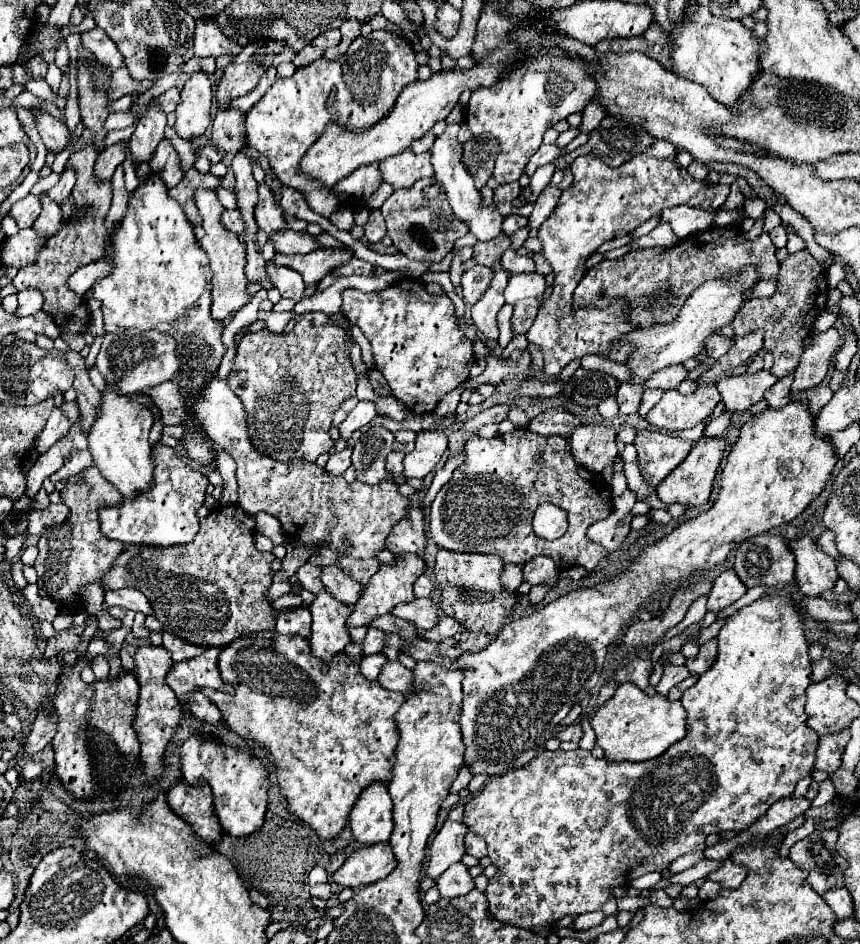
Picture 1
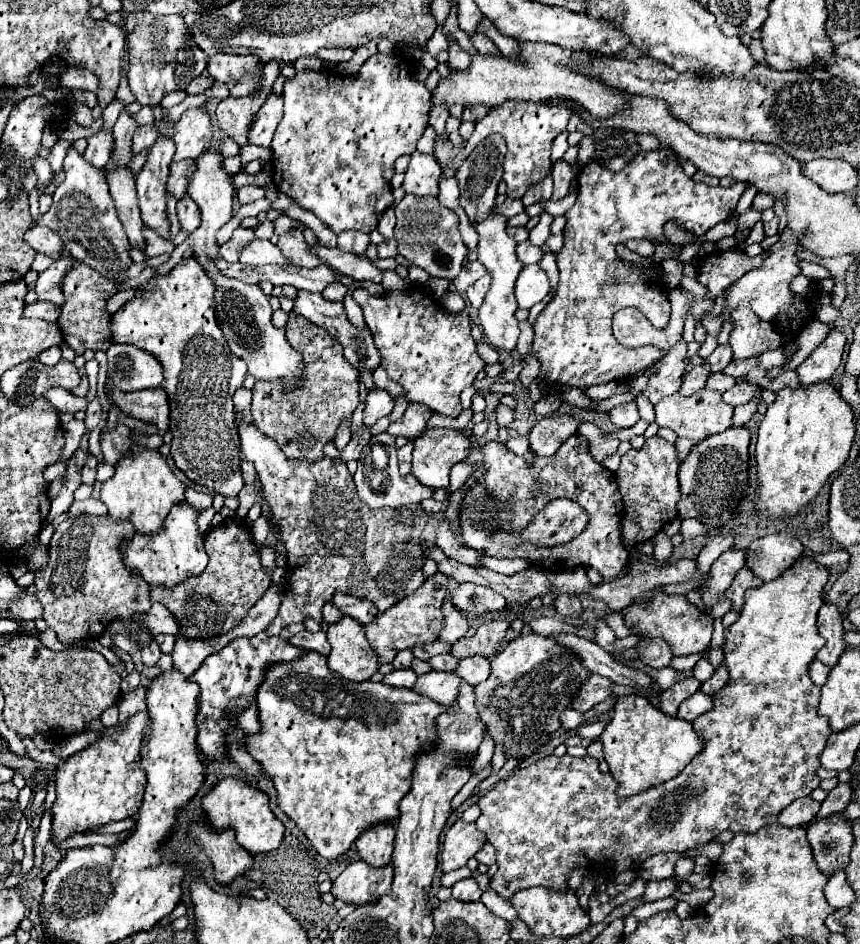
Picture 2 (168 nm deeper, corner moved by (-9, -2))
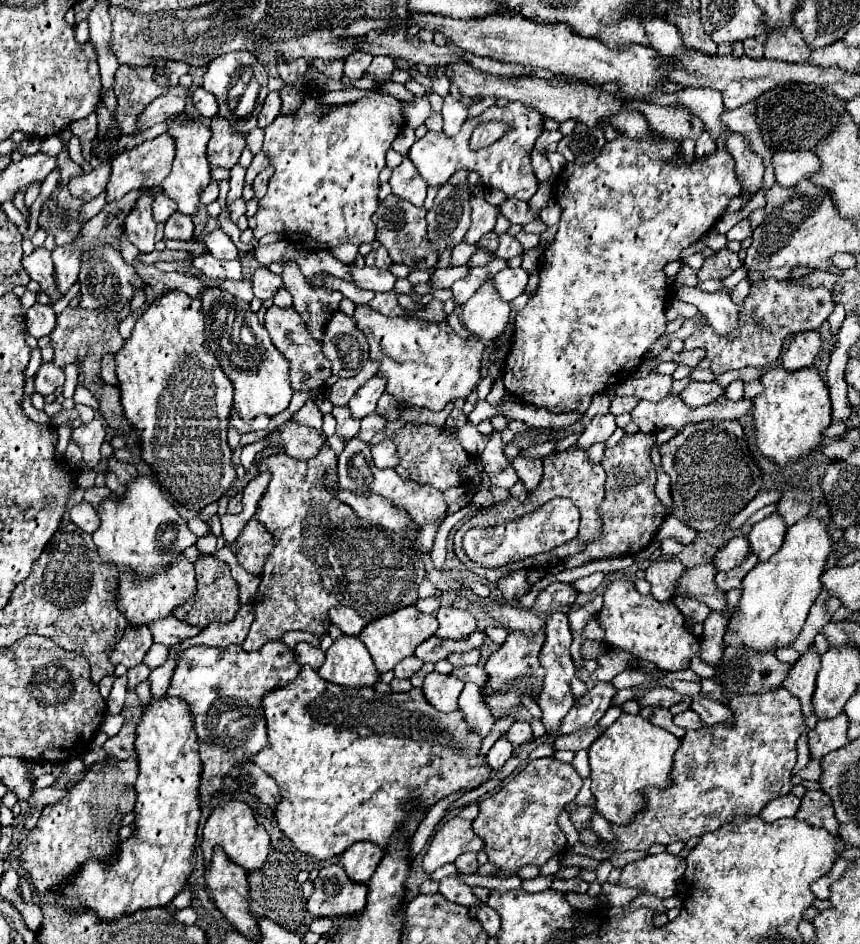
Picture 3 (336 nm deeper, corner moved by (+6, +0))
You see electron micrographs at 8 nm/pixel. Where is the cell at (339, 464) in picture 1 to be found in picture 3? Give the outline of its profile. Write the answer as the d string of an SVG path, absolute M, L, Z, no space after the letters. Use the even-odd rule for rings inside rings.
M334 407L332 415L336 419L336 435L340 437L356 437L360 429L360 421L350 415L348 407Z

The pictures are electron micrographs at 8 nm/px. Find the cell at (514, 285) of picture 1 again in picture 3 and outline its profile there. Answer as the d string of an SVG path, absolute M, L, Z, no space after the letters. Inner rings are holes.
M506 267L494 275L492 283L494 283L498 295L502 297L502 301L512 301L524 293L524 287L528 283L528 273L522 267L518 267L518 269Z

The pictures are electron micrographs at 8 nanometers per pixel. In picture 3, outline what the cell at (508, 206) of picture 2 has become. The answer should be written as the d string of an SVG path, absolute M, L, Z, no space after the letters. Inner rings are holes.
M470 197L470 207L472 207L472 225L464 237L464 243L476 245L482 235L494 229L496 217L498 217L498 207L490 205L484 197Z

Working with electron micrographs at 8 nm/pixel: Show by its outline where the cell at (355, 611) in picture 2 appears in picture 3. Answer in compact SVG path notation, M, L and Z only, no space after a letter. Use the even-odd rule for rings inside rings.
M336 607L330 613L330 621L344 633L344 635L360 635L360 631L366 627L366 621L352 609L352 607Z

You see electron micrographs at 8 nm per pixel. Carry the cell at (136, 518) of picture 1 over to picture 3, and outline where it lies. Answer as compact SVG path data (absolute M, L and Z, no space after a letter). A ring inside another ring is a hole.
M180 555L176 565L168 569L168 573L160 573L160 577L152 577L152 581L144 581L144 585L120 585L118 583L118 593L120 593L120 609L132 629L138 627L150 627L152 623L166 619L184 605L188 599L196 595L196 577L194 577L194 565Z

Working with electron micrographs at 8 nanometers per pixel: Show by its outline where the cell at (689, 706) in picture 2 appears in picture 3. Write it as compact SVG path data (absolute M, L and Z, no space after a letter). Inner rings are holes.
M692 709L676 715L676 717L674 717L674 723L676 723L678 727L682 727L682 729L700 729L700 727L702 727L700 717L696 717L696 713L694 713Z

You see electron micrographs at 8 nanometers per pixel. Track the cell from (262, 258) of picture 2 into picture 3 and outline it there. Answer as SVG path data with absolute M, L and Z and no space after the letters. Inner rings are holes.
M214 229L212 233L204 235L202 237L204 245L208 247L208 251L216 257L216 259L240 259L240 253L238 249L234 247L234 243L230 241L230 237L220 231L220 229Z

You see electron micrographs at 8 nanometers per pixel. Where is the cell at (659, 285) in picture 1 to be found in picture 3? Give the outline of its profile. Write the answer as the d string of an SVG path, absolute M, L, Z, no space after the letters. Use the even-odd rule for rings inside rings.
M724 247L724 249L716 251L712 257L708 257L704 261L704 265L698 271L698 279L700 281L706 281L706 279L726 279L740 265L742 265L742 261L738 259L738 255Z

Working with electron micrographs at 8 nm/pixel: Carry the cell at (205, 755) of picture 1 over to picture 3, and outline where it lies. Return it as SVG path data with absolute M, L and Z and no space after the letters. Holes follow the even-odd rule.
M222 799L204 825L204 835L202 835L200 847L204 853L206 865L210 865L210 861L212 861L214 847L222 847L230 861L234 861L236 865L240 865L242 869L246 869L250 873L264 865L266 855L268 855L268 845L270 845L270 837L268 837L266 829L256 823L252 809L242 801L224 801Z

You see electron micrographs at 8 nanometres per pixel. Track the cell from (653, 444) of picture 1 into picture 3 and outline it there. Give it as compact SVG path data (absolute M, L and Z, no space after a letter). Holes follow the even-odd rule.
M638 431L634 435L624 435L614 447L604 451L600 465L606 471L606 495L598 509L602 519L602 535L588 541L582 553L568 557L568 561L564 563L566 569L574 569L596 559L606 559L616 555L636 555L654 541L666 517L666 509L662 507L662 503L654 493L656 471L650 461L650 449L654 447L654 443L656 443L654 435Z

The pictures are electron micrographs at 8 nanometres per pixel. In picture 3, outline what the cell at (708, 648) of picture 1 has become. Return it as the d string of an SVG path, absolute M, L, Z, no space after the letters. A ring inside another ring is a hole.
M700 693L692 699L692 711L696 711L700 715L702 723L708 727L714 727L720 723L728 723L728 725L734 723L734 713L728 707L708 699L704 693Z

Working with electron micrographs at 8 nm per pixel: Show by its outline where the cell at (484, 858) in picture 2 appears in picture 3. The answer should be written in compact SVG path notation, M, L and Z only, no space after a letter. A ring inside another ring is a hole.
M474 853L460 855L454 863L456 863L456 867L458 867L458 873L462 873L462 875L478 873L478 861L476 861L476 855L474 855Z

